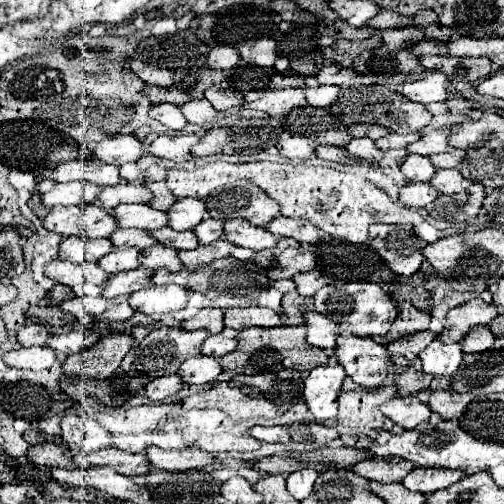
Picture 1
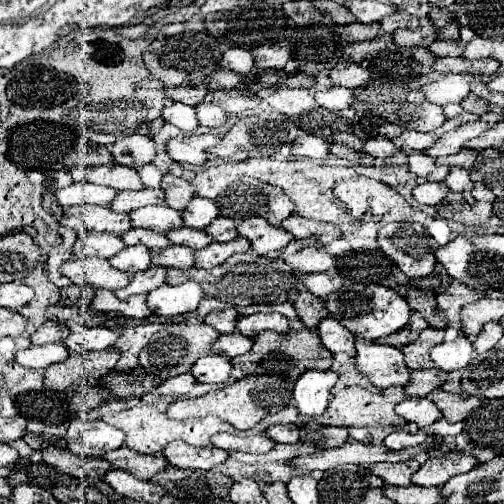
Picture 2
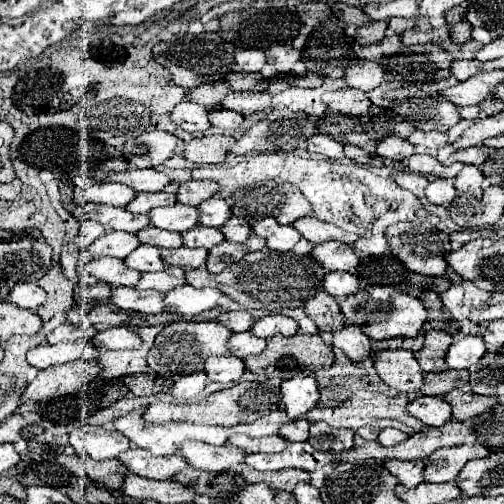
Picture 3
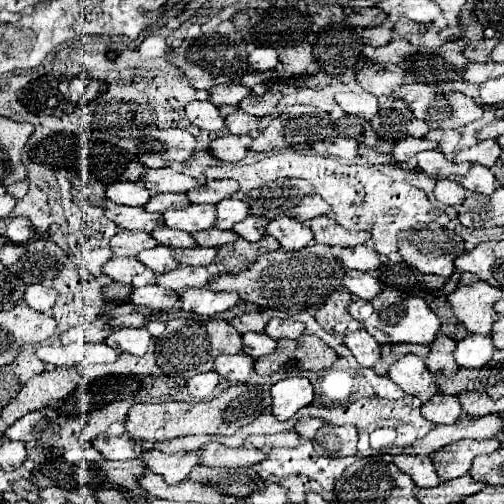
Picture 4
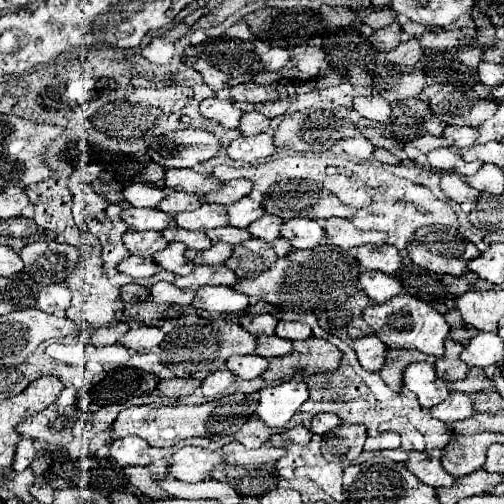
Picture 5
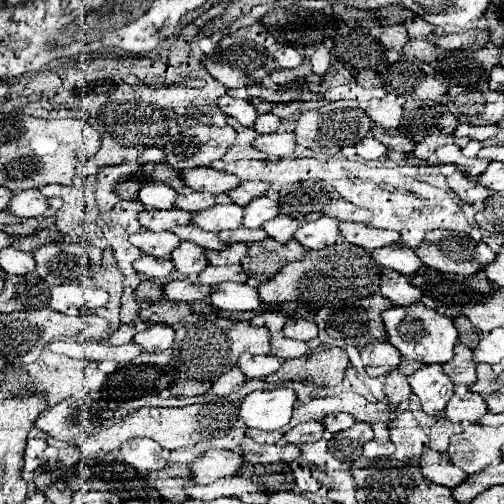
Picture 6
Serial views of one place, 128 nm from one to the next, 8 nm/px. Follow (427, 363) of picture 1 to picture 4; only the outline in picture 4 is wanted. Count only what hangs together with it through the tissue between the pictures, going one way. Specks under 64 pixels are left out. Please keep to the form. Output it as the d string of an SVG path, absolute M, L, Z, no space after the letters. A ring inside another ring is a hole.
M468 334L464 340L456 344L454 360L458 366L464 368L482 368L494 354L494 344L490 336L476 336Z

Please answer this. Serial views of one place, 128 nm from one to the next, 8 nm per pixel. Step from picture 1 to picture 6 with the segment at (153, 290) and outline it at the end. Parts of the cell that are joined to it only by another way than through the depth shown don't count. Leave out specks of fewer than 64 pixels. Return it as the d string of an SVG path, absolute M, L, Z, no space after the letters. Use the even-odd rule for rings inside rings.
M224 282L224 284L218 284L216 290L212 288L210 304L220 310L244 312L244 310L258 310L260 298L258 298L258 290L254 286Z

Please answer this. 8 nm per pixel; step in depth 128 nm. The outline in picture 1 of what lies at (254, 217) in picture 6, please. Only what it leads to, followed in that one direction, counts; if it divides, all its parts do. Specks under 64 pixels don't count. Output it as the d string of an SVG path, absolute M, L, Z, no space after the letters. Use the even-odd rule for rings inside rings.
M180 198L172 204L168 214L168 226L172 230L192 230L206 216L206 206L198 198Z

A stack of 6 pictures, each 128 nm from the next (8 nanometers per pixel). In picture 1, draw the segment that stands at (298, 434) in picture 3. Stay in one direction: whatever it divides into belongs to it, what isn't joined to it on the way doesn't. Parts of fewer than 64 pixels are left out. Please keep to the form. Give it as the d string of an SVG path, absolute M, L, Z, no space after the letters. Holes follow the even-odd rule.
M252 426L248 434L260 442L282 442L282 444L290 442L286 426Z

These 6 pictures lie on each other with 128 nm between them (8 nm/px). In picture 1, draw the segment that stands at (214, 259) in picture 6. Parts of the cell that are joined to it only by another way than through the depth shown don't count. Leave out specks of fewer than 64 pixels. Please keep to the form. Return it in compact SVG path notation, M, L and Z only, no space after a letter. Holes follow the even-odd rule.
M156 244L152 248L146 248L140 252L140 266L148 268L148 270L156 270L156 268L166 268L170 272L178 272L182 268L180 258L178 258L178 250L168 248L164 244Z

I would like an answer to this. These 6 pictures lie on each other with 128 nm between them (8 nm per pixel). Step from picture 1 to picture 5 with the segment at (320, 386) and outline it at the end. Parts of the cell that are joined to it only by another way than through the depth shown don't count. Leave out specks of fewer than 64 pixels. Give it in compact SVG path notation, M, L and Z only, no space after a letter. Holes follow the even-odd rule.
M282 382L260 390L260 404L256 416L272 428L282 428L296 414L302 402L308 400L308 386L304 382Z

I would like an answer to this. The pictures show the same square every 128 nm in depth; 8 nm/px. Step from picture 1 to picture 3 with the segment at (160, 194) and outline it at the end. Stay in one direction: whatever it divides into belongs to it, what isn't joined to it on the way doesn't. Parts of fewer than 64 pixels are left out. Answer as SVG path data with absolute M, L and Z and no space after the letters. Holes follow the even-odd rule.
M188 180L188 182L180 182L178 184L176 200L180 204L186 204L186 206L198 206L204 200L212 198L216 192L218 192L218 184L216 182L210 182L210 180L202 180L202 182Z

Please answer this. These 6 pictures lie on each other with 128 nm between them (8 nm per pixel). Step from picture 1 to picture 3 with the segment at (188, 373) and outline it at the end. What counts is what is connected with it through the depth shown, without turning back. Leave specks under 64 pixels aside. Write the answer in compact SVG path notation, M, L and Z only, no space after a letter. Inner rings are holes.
M210 356L204 362L204 372L208 376L208 380L212 382L220 382L220 384L228 384L238 380L244 374L244 362L236 356Z

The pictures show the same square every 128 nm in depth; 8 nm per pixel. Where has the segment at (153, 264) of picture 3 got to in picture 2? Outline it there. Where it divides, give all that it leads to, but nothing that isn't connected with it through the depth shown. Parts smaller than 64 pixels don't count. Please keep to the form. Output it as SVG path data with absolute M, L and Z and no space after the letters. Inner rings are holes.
M126 246L108 262L112 264L112 268L118 268L132 276L136 272L144 272L150 268L150 250L144 246Z

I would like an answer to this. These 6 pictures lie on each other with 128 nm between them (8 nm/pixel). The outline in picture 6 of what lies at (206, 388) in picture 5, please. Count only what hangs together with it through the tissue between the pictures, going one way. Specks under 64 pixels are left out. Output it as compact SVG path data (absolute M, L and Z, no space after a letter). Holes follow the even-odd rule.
M232 368L228 372L224 372L220 378L216 378L212 382L212 394L216 396L230 396L234 392L238 392L244 384L244 374L238 368Z

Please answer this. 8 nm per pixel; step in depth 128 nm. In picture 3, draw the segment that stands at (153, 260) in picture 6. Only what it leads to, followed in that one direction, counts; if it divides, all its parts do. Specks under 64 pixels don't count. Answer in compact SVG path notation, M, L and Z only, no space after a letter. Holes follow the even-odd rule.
M108 256L92 258L90 262L82 264L82 268L90 276L94 276L100 282L110 284L112 288L118 288L118 286L130 286L132 288L140 280L140 272L132 272L130 268L124 268L120 258L108 258Z

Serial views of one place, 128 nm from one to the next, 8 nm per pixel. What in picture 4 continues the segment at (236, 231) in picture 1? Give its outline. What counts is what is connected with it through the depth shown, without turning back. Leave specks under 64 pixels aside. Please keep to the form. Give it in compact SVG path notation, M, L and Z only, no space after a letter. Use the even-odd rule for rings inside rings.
M280 216L270 220L266 226L266 234L274 236L284 250L300 250L304 246L314 244L314 234L308 226L288 216Z

